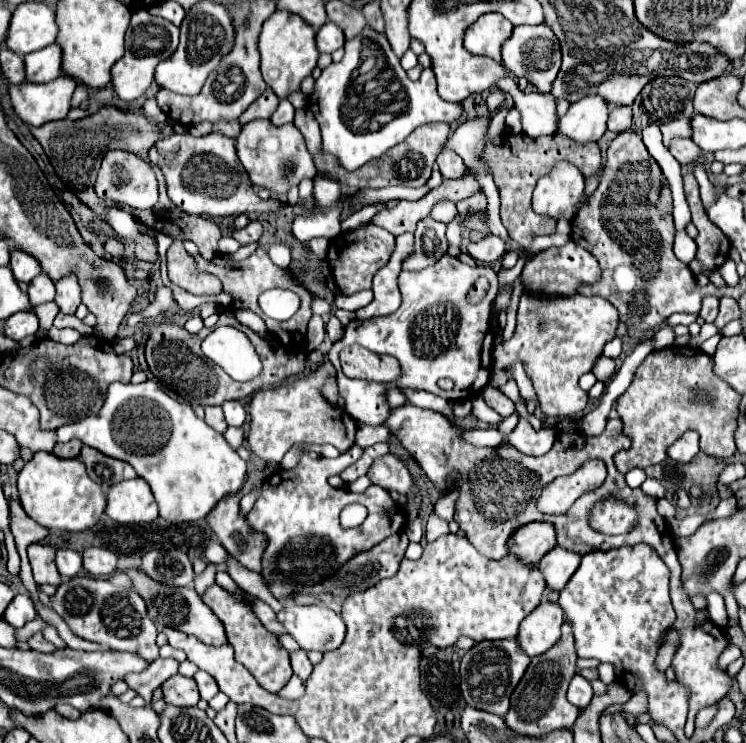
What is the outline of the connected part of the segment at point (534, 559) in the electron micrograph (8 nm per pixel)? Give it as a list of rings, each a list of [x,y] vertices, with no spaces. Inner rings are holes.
[[[532,522],[514,532],[508,540],[510,554],[516,554],[528,564],[538,564],[544,554],[556,546],[556,528],[548,522]]]

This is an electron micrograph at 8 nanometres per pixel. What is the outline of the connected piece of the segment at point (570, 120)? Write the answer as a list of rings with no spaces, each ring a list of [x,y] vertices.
[[[584,96],[578,102],[570,104],[568,112],[560,118],[558,132],[576,142],[598,142],[606,132],[606,120],[608,120],[608,102],[602,96]]]

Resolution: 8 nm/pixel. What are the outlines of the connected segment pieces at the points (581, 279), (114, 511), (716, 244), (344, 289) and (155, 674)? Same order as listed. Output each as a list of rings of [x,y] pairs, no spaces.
[[[572,240],[562,248],[548,248],[538,252],[536,256],[532,256],[530,262],[526,262],[522,270],[522,282],[528,288],[542,294],[560,294],[560,296],[574,296],[578,284],[584,284],[584,282],[592,284],[598,278],[600,278],[598,260]]]
[[[144,478],[124,480],[108,490],[106,514],[118,524],[140,524],[158,518],[158,504]]]
[[[690,172],[684,174],[684,192],[686,192],[686,200],[692,210],[692,222],[698,228],[696,258],[706,268],[720,268],[728,258],[730,240],[724,236],[724,232],[716,224],[708,220],[700,194],[698,194],[698,182],[694,174]]]
[[[364,224],[356,230],[348,230],[342,232],[340,236],[336,236],[334,240],[330,240],[330,248],[328,248],[328,266],[332,270],[334,282],[338,286],[338,290],[346,296],[356,294],[360,290],[368,290],[372,286],[372,276],[384,266],[388,264],[392,252],[396,246],[396,238],[374,224]]]
[[[159,657],[149,664],[144,672],[128,674],[124,680],[130,688],[134,688],[146,700],[146,705],[151,704],[154,690],[161,686],[168,678],[178,672],[178,662],[172,658]]]

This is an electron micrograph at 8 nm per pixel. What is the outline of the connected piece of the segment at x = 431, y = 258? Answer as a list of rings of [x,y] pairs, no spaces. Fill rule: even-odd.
[[[432,218],[420,220],[418,228],[416,228],[414,248],[416,248],[416,252],[412,252],[412,256],[408,256],[408,260],[404,260],[402,270],[418,272],[422,268],[436,264],[436,260],[440,260],[448,252],[446,226]]]

